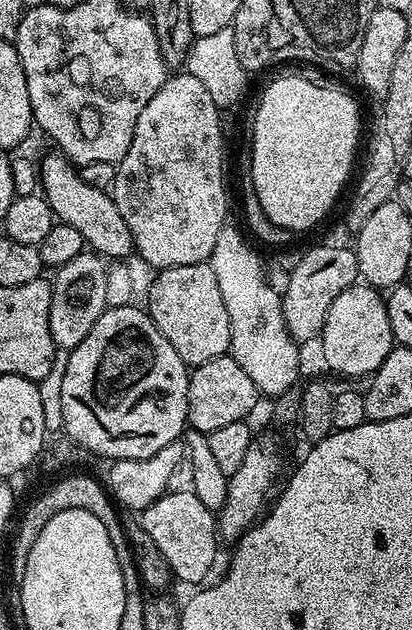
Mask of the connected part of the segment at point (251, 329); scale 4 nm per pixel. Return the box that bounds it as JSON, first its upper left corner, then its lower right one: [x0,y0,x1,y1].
[208,223,302,398]

